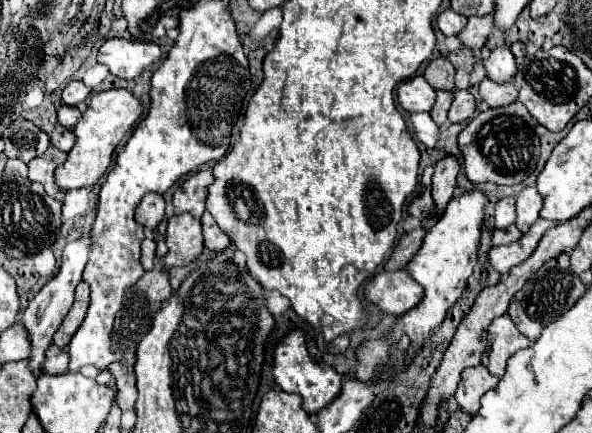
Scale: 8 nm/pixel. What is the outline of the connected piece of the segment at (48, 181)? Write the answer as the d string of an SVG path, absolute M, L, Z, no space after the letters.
M50 147L42 157L36 157L36 161L30 161L30 163L28 163L28 169L30 169L30 171L28 171L28 179L42 183L44 189L46 189L46 193L48 193L50 197L58 199L58 201L64 201L64 197L66 197L68 191L66 191L66 189L60 189L60 187L56 185L56 181L54 181L54 171L56 171L58 165L62 165L62 163L66 161L66 157L68 157L68 153Z

